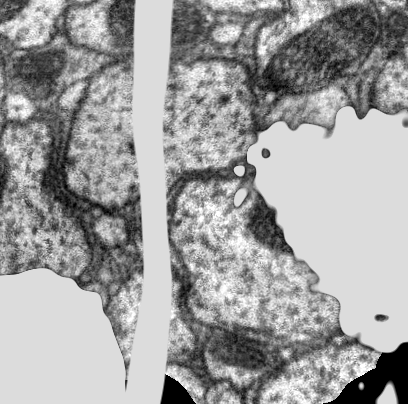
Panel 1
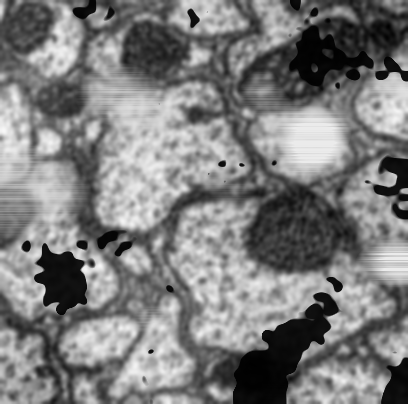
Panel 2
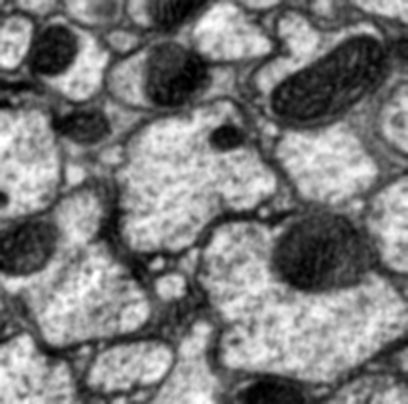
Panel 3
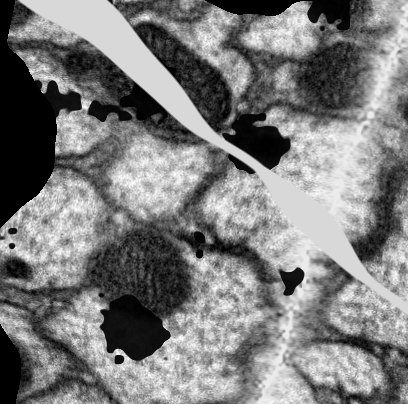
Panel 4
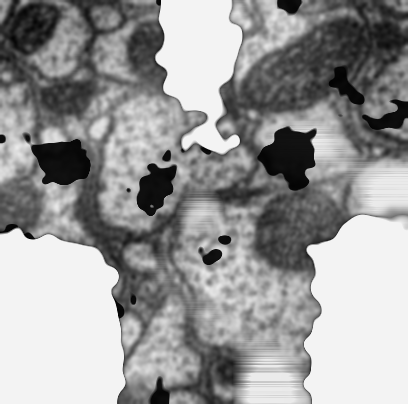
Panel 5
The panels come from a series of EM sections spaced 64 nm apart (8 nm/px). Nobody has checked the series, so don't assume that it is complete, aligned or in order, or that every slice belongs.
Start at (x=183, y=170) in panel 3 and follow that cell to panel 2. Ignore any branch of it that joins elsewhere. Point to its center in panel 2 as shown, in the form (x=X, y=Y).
(x=158, y=145)

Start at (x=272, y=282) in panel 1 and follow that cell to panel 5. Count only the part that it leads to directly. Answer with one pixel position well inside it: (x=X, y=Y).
(x=266, y=269)

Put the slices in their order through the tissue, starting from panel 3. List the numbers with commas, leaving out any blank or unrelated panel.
3, 4, 2, 5, 1

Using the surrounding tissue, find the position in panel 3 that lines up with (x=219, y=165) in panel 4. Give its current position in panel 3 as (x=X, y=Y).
(x=271, y=152)

